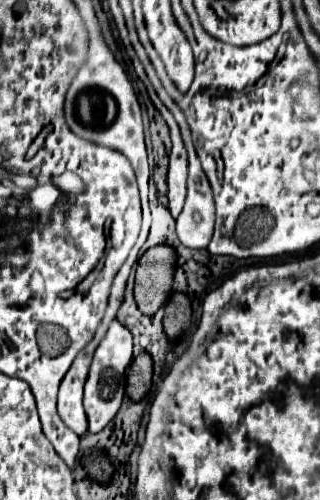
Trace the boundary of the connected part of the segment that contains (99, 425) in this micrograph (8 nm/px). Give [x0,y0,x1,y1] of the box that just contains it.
[83,320,133,434]

